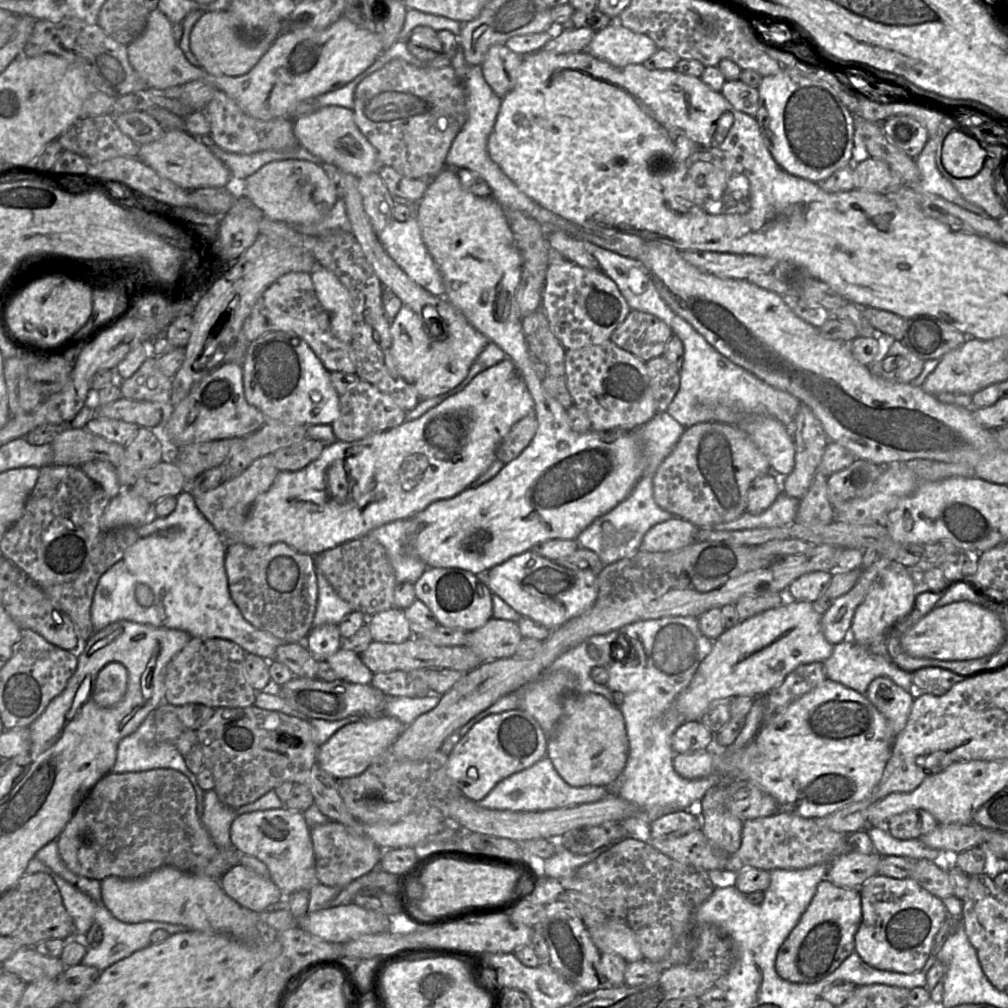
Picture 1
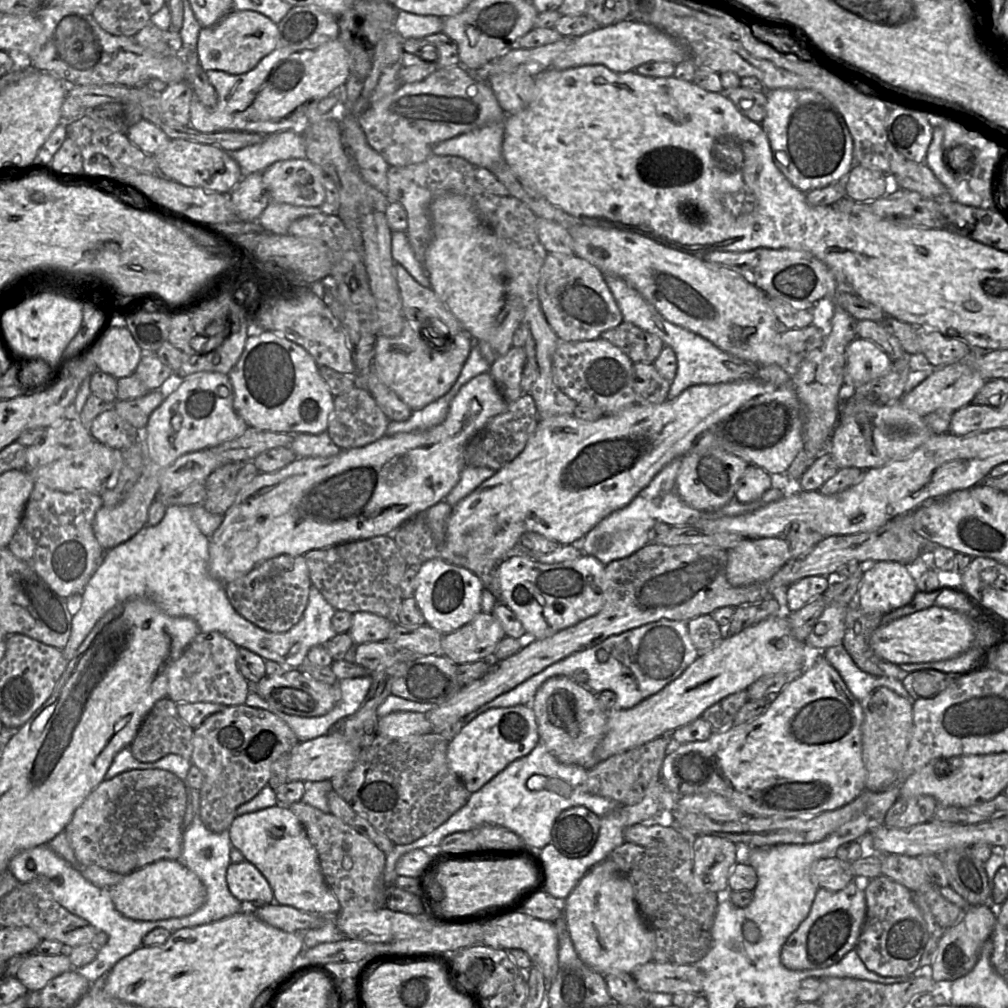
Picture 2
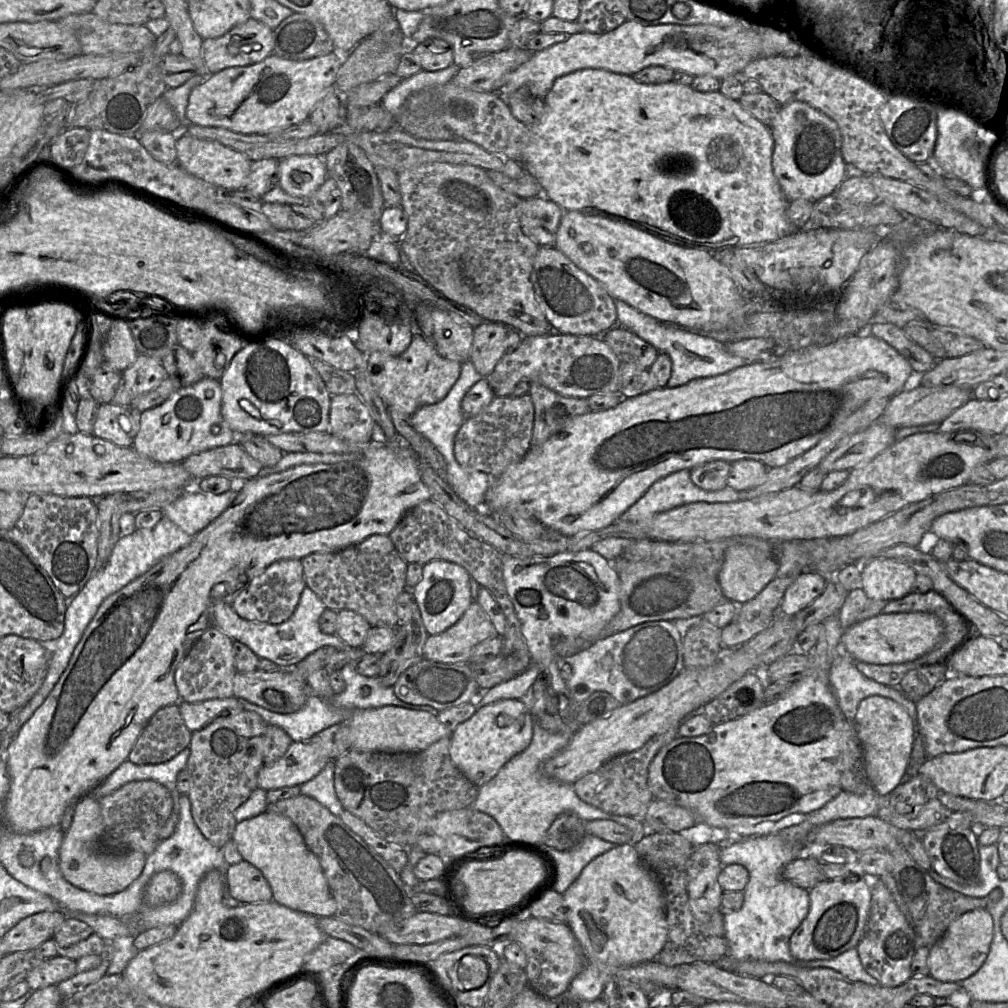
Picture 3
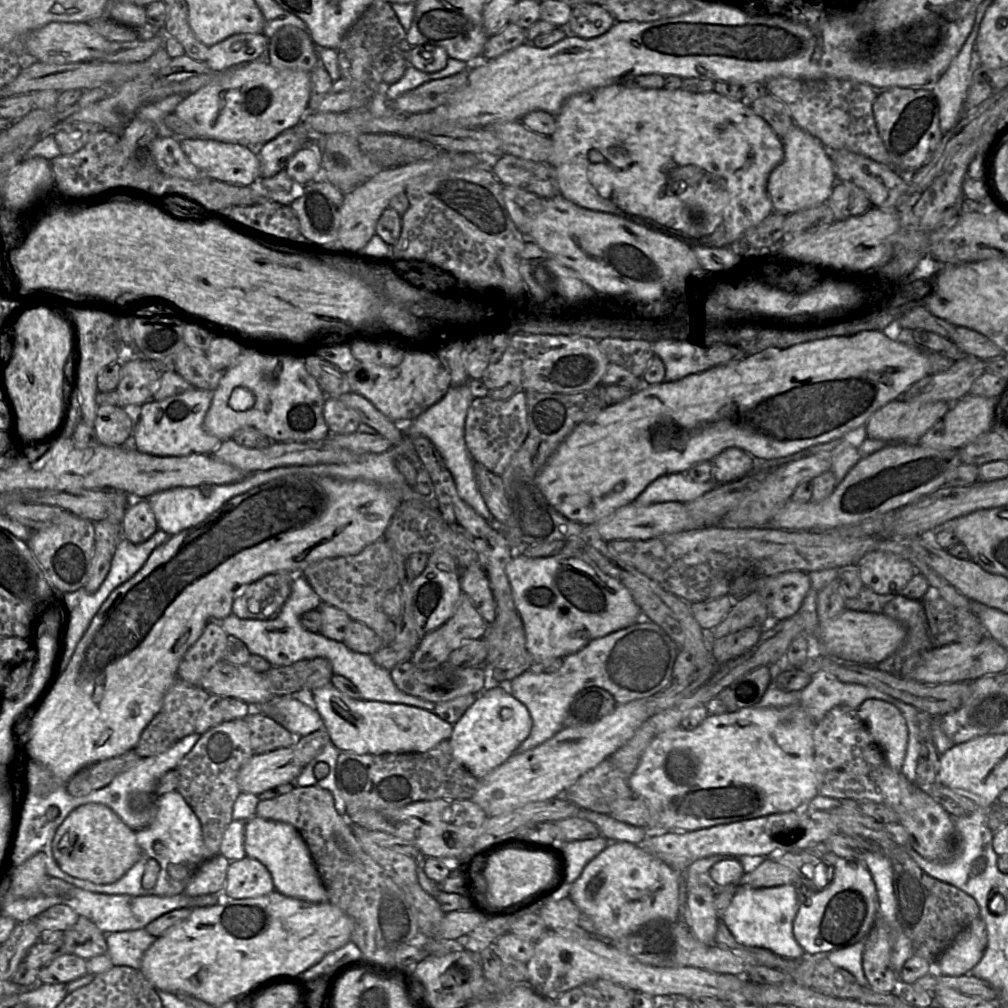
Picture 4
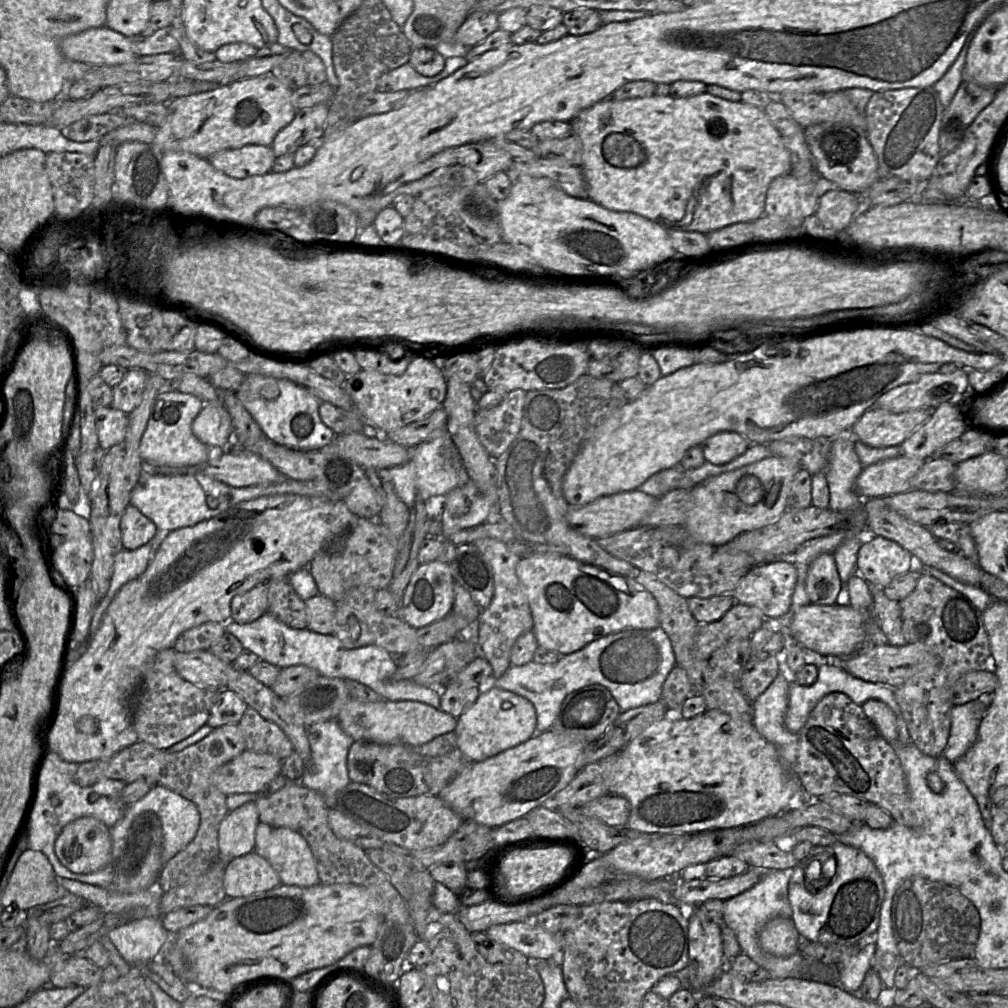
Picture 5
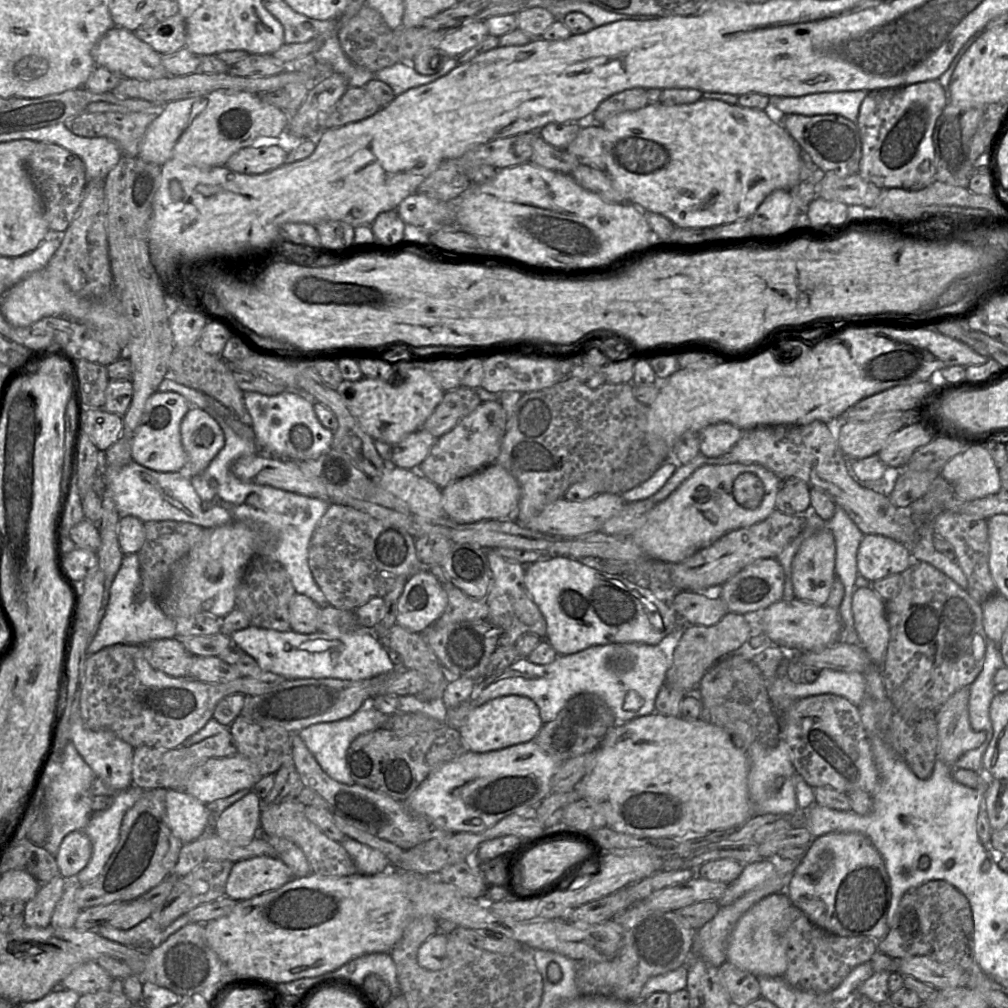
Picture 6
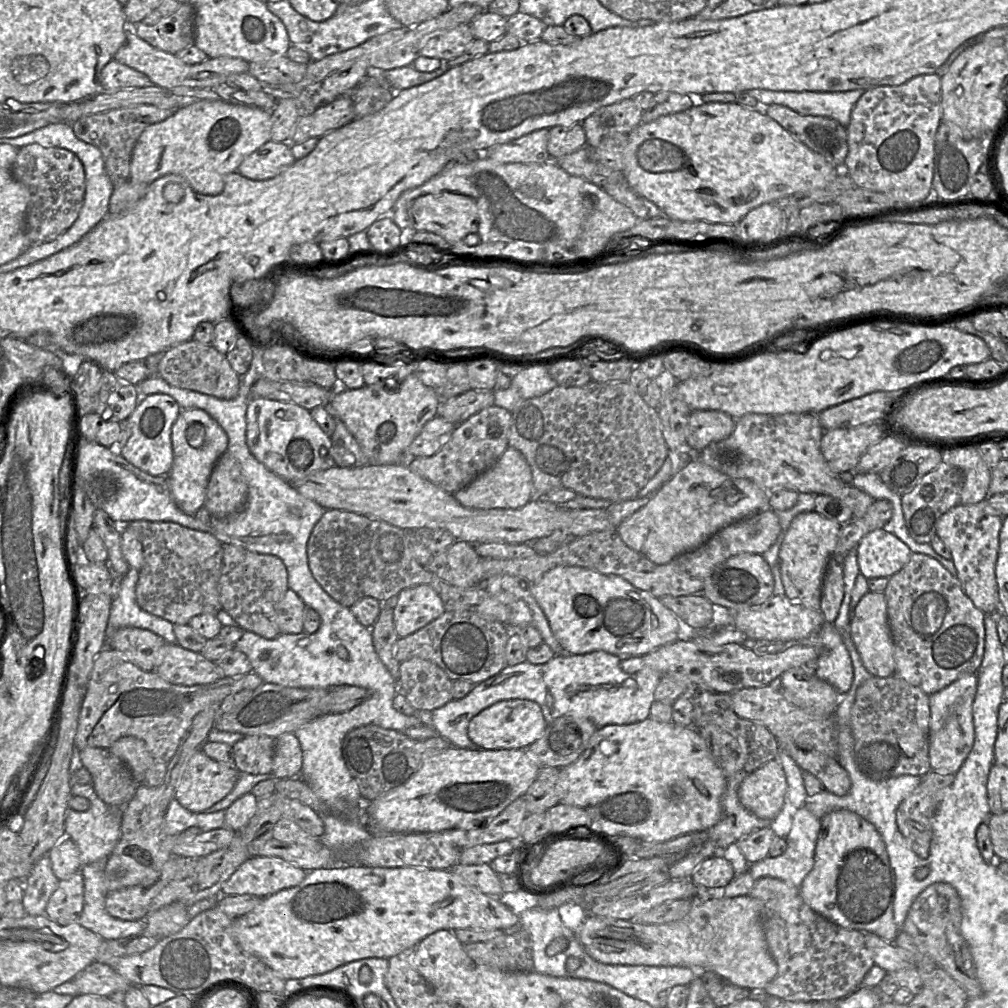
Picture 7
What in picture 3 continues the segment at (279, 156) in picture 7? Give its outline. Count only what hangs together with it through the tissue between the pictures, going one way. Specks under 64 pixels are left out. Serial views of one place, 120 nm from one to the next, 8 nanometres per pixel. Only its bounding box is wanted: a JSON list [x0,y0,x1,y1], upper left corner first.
[176,134,252,189]

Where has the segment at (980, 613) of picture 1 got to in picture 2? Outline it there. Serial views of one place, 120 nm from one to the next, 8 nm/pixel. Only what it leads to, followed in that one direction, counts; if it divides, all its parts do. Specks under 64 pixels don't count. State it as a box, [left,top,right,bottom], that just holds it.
[870,605,975,664]

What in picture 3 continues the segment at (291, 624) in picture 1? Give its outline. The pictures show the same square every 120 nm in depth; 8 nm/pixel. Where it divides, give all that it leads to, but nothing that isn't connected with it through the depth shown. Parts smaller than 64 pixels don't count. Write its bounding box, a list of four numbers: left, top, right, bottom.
[231,559,306,624]

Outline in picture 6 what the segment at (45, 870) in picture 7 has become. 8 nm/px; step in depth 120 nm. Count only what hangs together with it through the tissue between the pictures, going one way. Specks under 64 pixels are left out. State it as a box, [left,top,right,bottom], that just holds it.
[24,876,66,928]

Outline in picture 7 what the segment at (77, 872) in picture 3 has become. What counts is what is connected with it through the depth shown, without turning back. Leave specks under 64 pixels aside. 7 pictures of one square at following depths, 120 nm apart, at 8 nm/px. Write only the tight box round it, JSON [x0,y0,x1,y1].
[48,836,82,881]

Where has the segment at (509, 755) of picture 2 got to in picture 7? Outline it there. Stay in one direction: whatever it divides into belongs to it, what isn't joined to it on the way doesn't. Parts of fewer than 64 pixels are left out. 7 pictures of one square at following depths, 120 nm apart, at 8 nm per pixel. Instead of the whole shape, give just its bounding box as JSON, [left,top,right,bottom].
[468,699,547,749]

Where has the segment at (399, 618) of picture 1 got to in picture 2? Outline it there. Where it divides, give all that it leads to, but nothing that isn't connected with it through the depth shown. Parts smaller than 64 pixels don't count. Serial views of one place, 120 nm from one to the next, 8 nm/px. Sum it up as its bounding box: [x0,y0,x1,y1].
[347,612,396,644]

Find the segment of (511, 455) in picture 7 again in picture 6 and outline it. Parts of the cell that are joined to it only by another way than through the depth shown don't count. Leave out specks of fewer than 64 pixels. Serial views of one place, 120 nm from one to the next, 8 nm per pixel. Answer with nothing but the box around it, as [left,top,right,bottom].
[441,463,521,524]

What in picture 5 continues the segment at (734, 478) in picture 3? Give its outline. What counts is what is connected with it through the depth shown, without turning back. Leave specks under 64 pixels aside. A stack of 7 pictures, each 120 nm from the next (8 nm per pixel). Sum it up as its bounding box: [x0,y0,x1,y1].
[702,431,750,465]

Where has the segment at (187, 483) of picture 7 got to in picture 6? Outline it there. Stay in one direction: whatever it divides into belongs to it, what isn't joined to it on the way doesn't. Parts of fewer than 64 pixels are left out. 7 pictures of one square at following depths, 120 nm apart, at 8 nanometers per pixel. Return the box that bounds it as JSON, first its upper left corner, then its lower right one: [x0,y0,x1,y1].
[180,407,225,477]

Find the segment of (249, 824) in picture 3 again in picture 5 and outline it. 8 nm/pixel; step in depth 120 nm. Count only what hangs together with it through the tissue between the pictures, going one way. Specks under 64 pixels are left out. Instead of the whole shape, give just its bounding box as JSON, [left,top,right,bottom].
[253,822,320,887]

